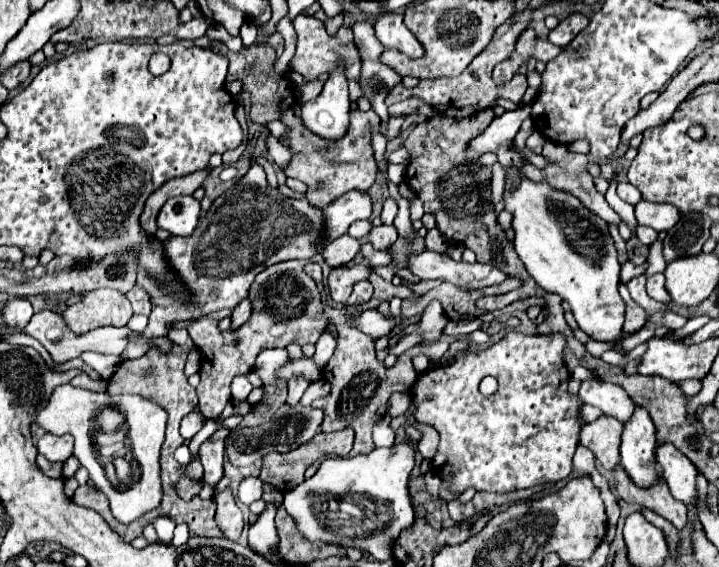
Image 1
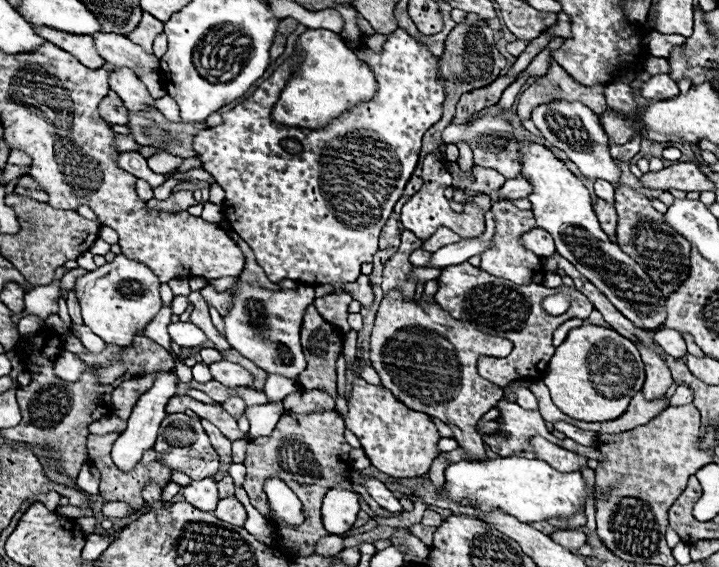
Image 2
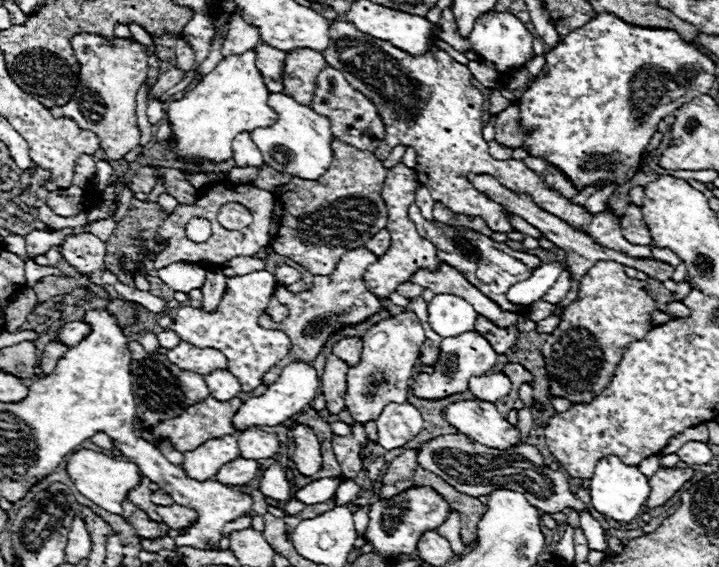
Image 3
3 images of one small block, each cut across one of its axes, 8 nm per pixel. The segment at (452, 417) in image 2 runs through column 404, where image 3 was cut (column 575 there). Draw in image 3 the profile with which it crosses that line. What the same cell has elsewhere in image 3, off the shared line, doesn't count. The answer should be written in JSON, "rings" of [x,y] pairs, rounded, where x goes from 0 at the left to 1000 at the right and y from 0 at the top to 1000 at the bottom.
{"rings":[[[829,462],[818,483],[809,490],[807,501],[807,515],[801,533],[796,533],[784,557],[779,561],[782,568],[776,571],[776,578],[759,596],[757,610],[754,610],[754,628],[759,638],[759,656],[765,663],[765,698],[771,702],[787,702],[796,713],[815,713],[823,709],[851,670],[851,660],[857,653],[857,646],[865,635],[868,614],[885,600],[893,600],[907,578],[912,578],[912,571],[904,568],[904,554],[915,547],[912,533],[890,508],[890,494],[873,490],[868,483],[868,469],[860,462]]]}

